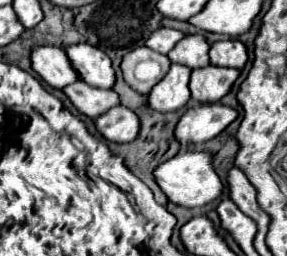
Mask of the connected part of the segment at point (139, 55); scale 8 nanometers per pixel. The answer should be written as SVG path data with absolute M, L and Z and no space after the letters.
M139 46L123 56L121 70L125 82L133 86L139 94L149 94L149 90L167 74L169 58L165 54L157 54L147 46Z

